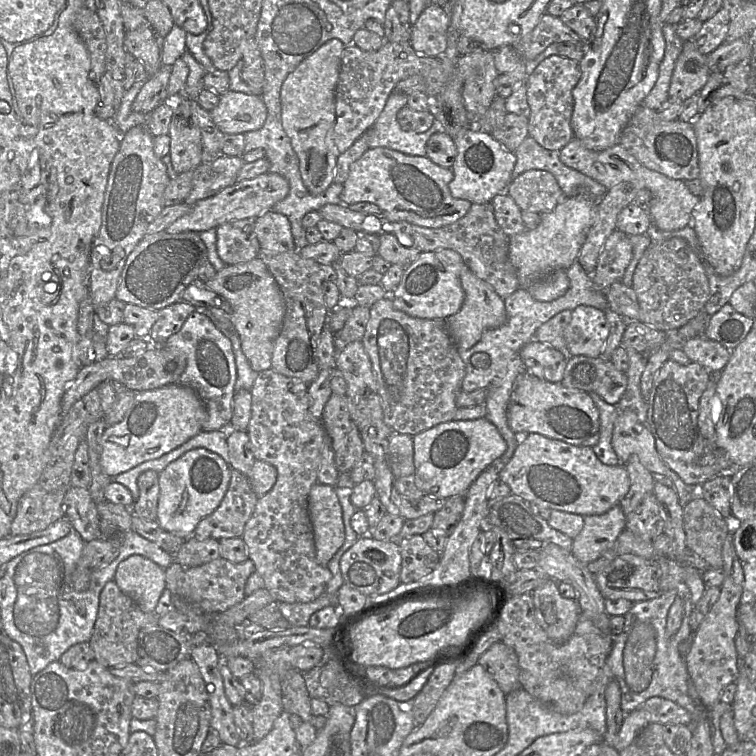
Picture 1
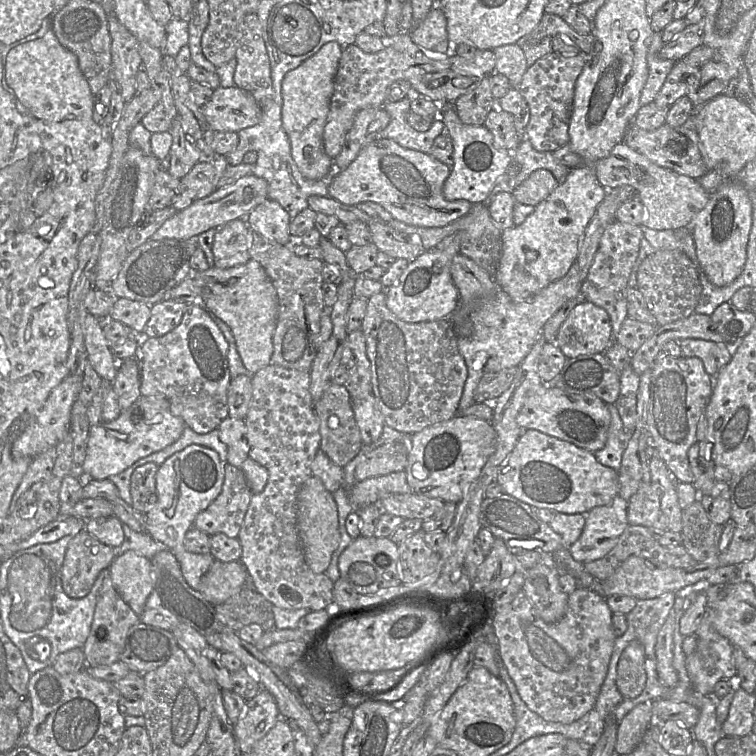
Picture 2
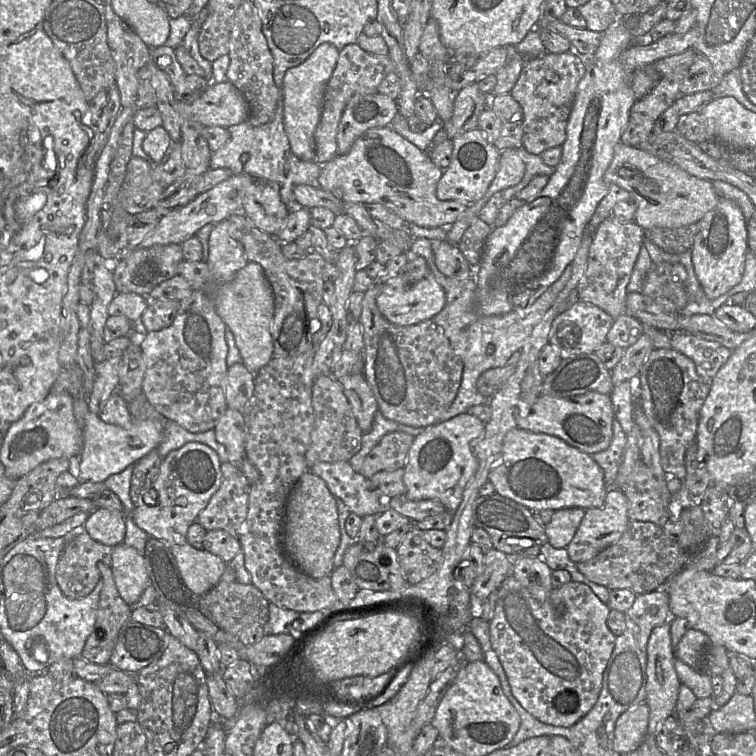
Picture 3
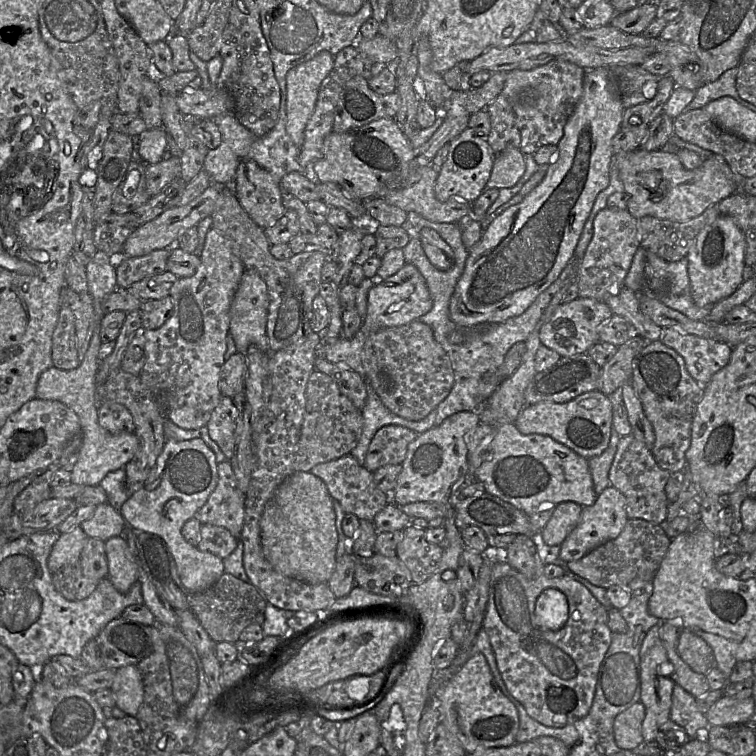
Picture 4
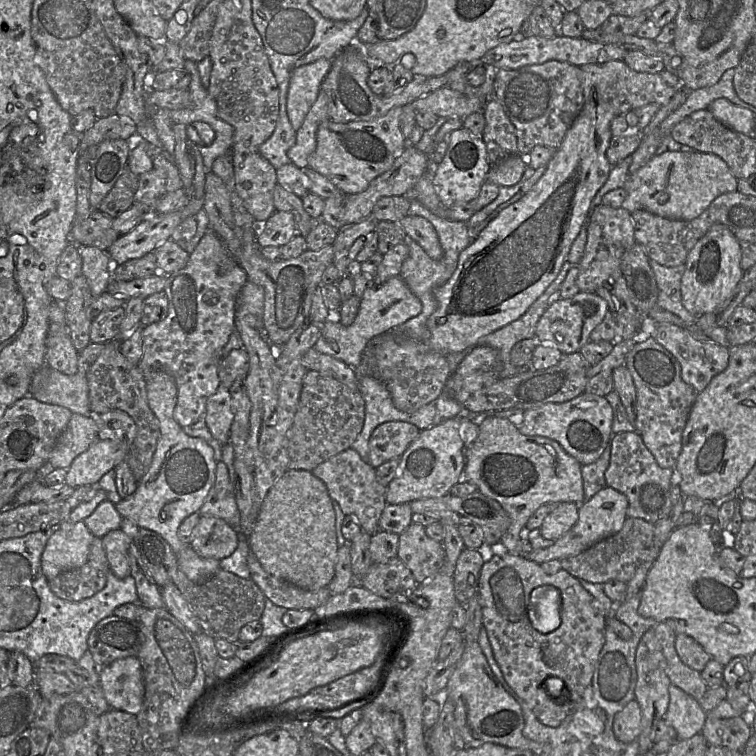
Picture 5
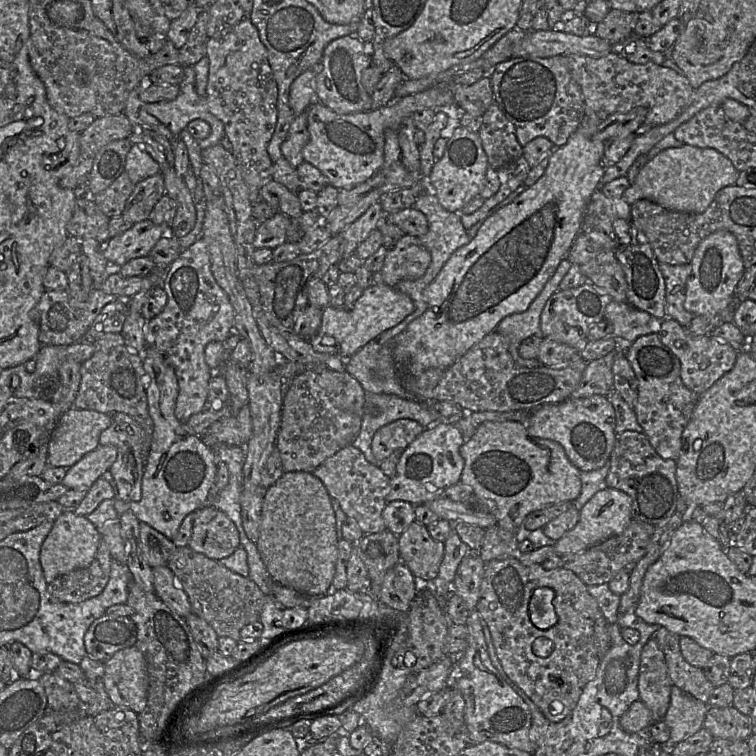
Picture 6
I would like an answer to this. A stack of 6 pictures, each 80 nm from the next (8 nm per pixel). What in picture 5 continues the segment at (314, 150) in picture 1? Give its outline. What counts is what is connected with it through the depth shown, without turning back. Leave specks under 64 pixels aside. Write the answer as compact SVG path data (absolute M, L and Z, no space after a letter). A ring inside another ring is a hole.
M320 58L296 68L290 77L287 93L287 114L297 131L316 101L321 84L331 69L331 60Z

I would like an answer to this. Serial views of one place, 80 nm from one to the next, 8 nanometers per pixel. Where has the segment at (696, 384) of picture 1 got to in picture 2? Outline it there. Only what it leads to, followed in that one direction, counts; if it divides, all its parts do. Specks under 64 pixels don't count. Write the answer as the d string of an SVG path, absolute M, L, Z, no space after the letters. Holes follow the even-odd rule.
M660 353L652 365L648 426L653 446L673 474L674 481L694 482L688 451L696 441L698 422L713 393L713 378L705 371L704 364L698 357L675 358Z

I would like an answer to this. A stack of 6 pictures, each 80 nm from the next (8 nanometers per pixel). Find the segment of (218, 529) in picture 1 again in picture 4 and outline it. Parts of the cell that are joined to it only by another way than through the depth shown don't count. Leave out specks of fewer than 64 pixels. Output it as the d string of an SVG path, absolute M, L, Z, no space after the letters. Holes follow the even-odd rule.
M230 460L218 463L218 482L195 517L202 524L220 526L240 540L245 518L246 494L238 489Z

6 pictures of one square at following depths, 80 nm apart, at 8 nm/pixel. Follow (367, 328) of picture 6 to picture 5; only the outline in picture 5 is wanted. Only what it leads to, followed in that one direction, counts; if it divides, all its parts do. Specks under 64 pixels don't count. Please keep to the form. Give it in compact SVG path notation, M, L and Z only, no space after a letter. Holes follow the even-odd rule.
M400 276L391 277L386 282L365 290L360 298L358 314L350 326L344 326L335 318L329 317L321 325L320 338L313 349L319 353L330 355L349 367L356 368L361 362L366 345L373 337L388 333L409 319L418 316L421 311L421 301L411 292ZM331 342L337 343L338 351L330 346Z

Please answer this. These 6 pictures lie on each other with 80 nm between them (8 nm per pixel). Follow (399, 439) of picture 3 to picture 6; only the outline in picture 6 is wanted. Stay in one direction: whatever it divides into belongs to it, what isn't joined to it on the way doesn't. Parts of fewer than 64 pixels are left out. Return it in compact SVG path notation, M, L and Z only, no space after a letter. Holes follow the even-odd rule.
M399 419L378 429L371 442L377 461L382 462L395 450L404 450L423 431L424 427L410 419Z

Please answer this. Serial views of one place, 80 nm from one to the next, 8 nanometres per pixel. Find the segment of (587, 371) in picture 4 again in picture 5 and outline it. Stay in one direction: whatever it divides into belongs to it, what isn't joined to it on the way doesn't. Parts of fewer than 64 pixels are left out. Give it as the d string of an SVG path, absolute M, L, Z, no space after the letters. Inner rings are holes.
M476 345L451 374L445 392L460 403L470 415L499 412L523 412L548 403L564 403L585 393L587 371L591 366L579 352L566 354L554 366L545 370L529 370L518 375L500 377L499 352Z

